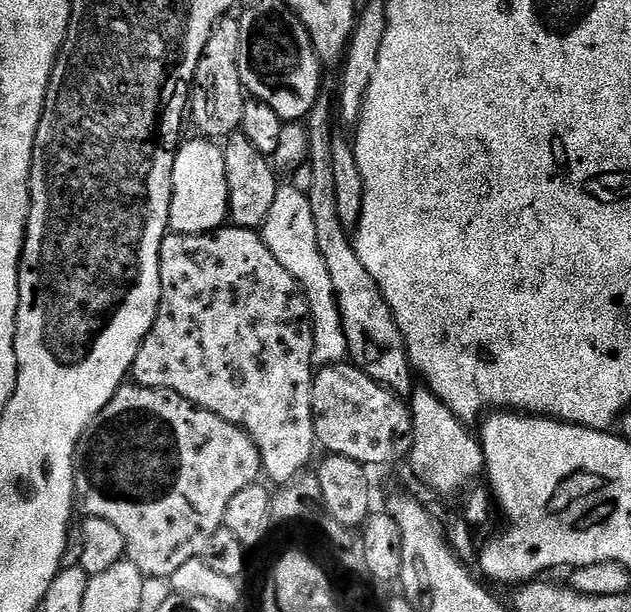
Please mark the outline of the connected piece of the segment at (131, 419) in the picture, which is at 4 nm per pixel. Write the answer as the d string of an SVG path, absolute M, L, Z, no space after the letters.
M123 385L118 392L104 405L104 409L88 425L88 429L80 437L78 447L74 450L74 497L77 510L83 516L91 519L103 519L112 521L116 529L120 529L120 537L124 537L125 558L140 569L147 580L162 579L168 581L180 565L201 556L204 545L212 538L212 533L220 529L226 522L226 510L228 501L236 497L244 489L248 489L253 483L259 482L263 474L262 458L254 444L254 438L247 431L241 431L236 425L224 421L224 417L216 417L216 413L208 413L204 408L195 403L189 403L184 397L180 397L174 391L164 391L160 387L140 387L137 385Z

